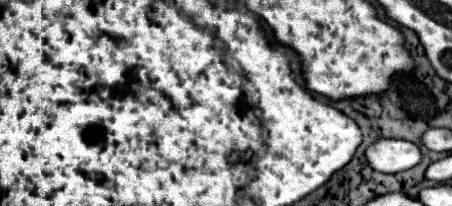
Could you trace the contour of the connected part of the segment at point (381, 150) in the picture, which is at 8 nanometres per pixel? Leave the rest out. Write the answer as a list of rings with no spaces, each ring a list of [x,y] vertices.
[[[380,138],[374,144],[370,144],[364,150],[364,156],[372,170],[384,174],[404,172],[416,166],[422,158],[420,148],[416,144],[406,140],[390,140],[390,138]]]

